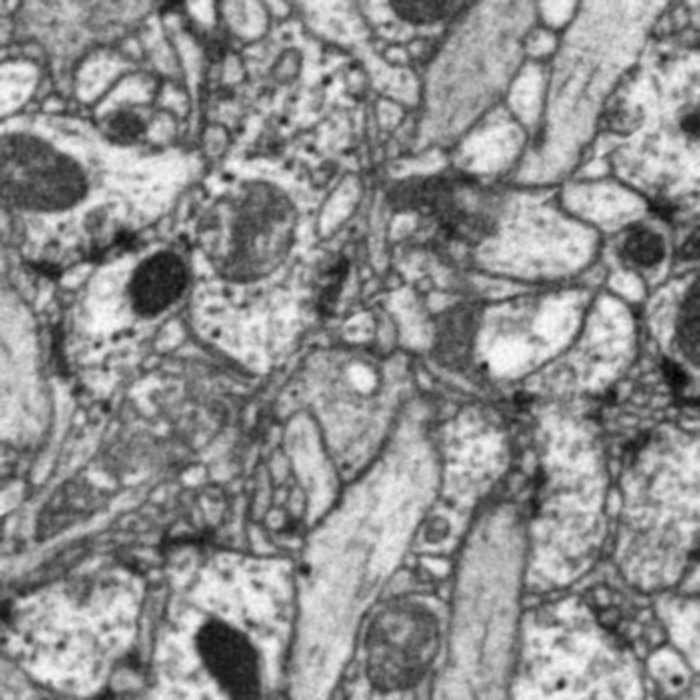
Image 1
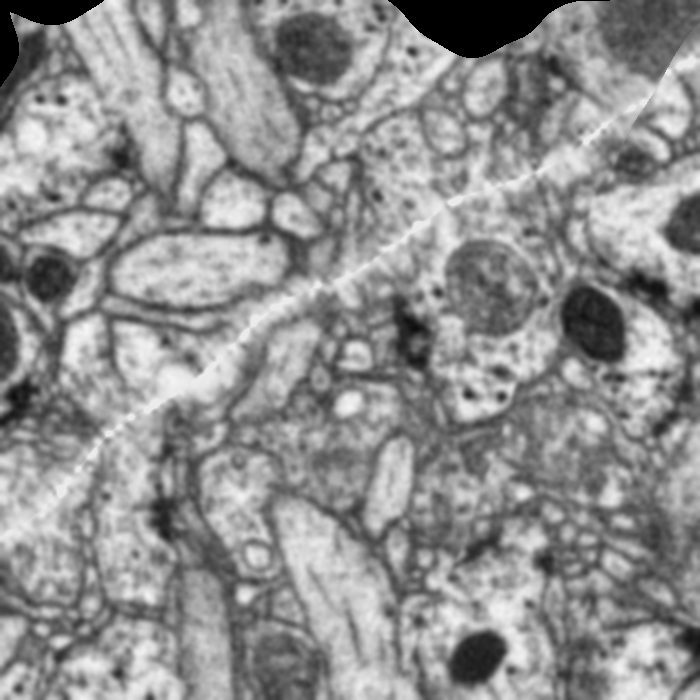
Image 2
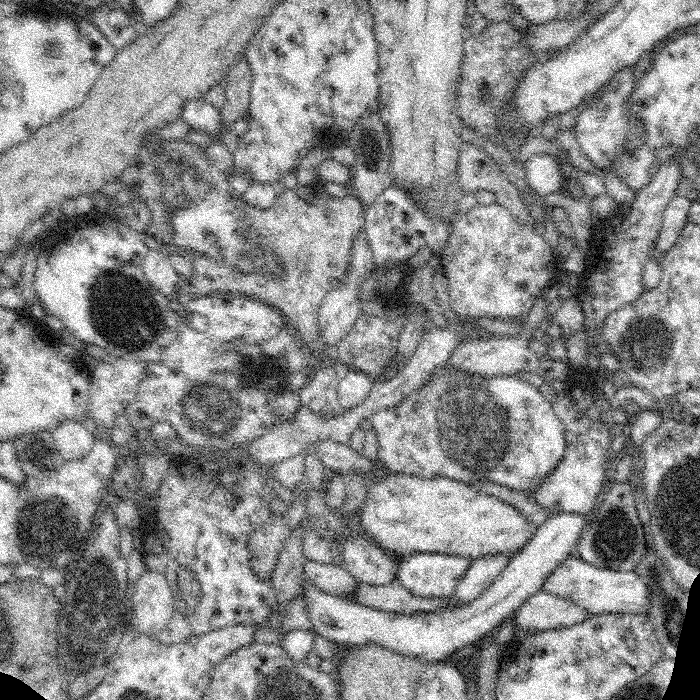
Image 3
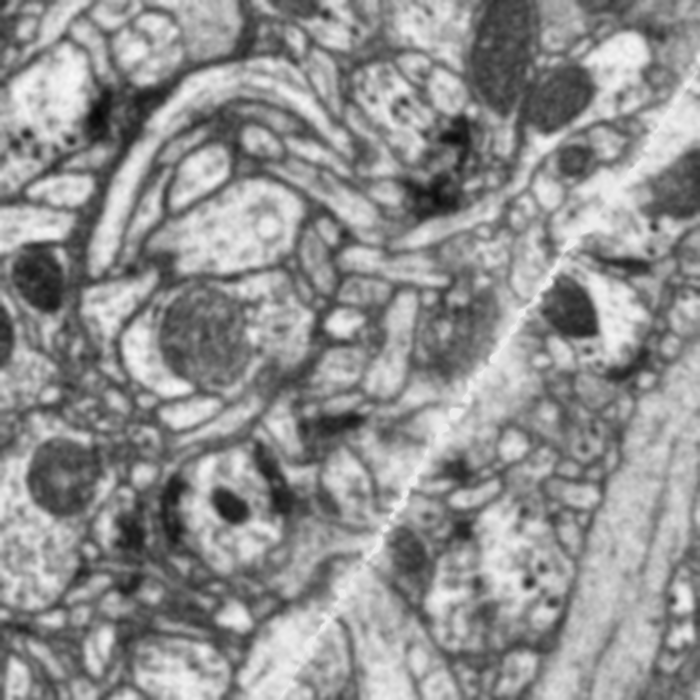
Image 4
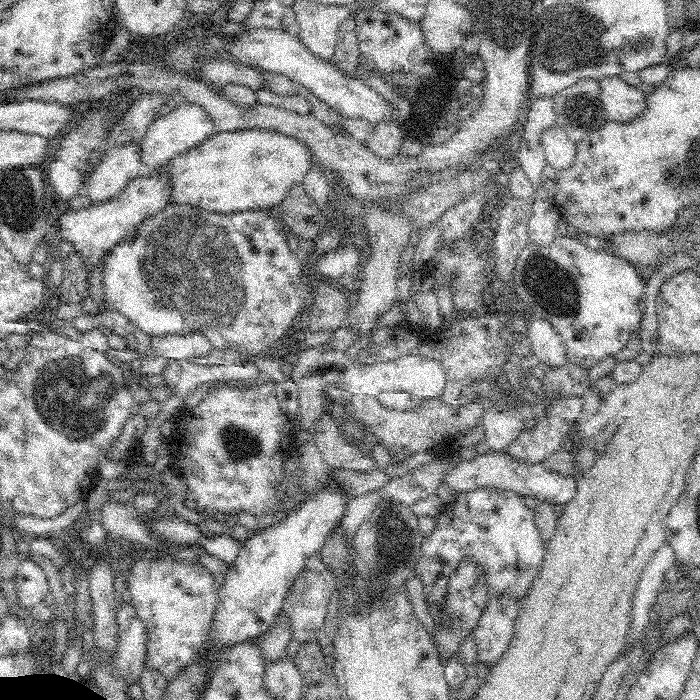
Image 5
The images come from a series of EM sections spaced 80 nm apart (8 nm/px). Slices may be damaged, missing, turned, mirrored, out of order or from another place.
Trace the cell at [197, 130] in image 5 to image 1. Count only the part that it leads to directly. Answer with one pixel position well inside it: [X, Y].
[496, 137]

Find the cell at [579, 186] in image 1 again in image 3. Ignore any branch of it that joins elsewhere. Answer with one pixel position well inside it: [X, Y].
[597, 591]

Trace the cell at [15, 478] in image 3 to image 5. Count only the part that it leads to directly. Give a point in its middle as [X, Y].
[622, 102]

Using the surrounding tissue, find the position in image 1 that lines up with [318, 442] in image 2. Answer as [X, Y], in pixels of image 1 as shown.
[383, 414]

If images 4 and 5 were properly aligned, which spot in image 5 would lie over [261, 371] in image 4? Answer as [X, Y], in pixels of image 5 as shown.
[254, 310]

